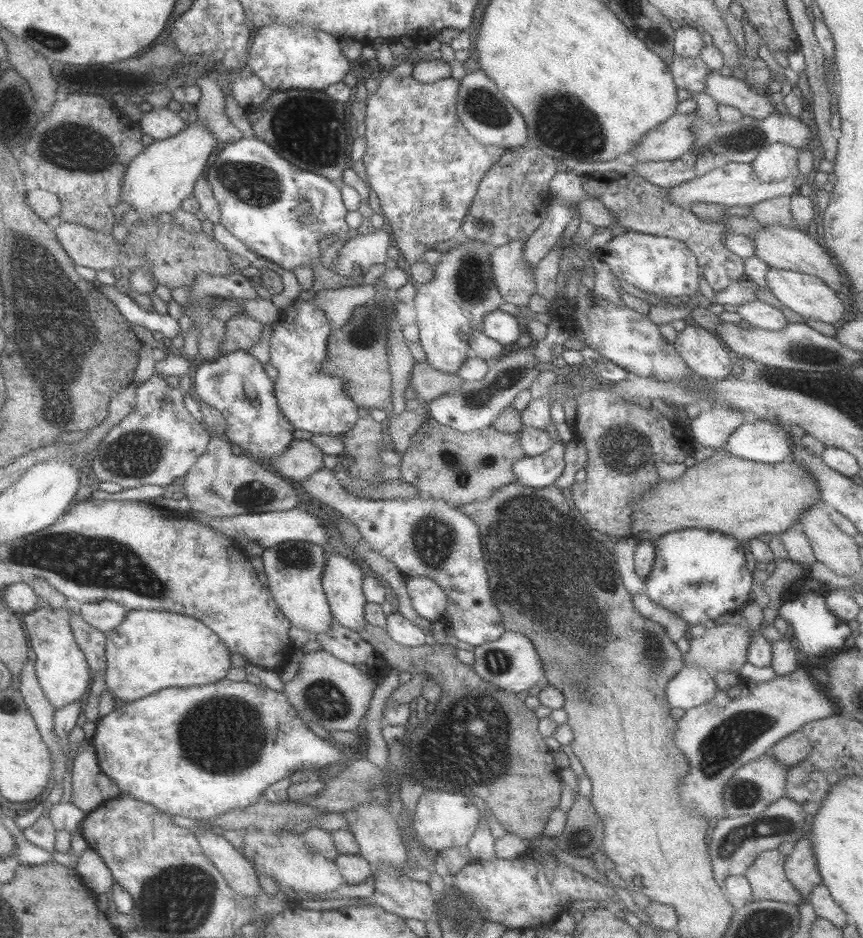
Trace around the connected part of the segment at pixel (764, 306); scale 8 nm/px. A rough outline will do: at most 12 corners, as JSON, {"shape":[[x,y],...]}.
{"shape":[[758,299],[736,312],[751,326],[779,331],[785,313]]}

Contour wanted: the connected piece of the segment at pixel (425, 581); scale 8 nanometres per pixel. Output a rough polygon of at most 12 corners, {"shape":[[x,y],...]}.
{"shape":[[409,576],[414,604],[438,622],[448,613],[449,592],[435,579]]}

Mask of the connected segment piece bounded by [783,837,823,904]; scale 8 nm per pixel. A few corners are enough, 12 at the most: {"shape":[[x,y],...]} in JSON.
{"shape":[[808,838],[796,842],[784,872],[809,903],[823,884]]}

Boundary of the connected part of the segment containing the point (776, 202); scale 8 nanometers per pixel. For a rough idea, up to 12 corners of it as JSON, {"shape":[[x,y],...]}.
{"shape":[[778,196],[752,207],[762,225],[798,228],[791,196]]}

